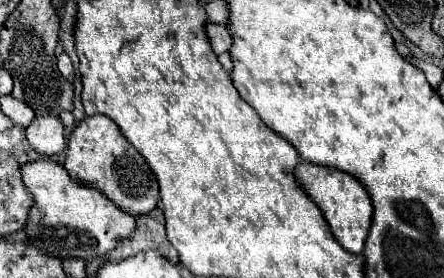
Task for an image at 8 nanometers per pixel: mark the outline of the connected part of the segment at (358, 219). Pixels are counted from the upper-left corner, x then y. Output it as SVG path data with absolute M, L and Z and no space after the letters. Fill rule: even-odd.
M301 161L297 165L295 175L297 175L299 183L303 185L303 189L307 191L307 195L323 211L323 215L331 227L331 233L335 235L339 245L353 255L361 255L367 233L371 229L371 217L373 217L373 203L371 203L367 189L363 187L363 183L353 179L353 175L349 175L345 171L339 171L333 167L313 165L307 161Z

